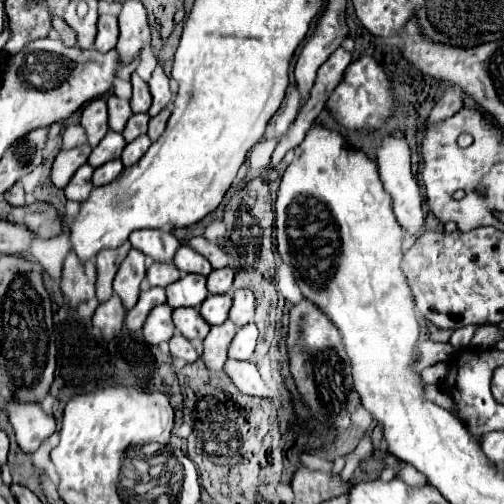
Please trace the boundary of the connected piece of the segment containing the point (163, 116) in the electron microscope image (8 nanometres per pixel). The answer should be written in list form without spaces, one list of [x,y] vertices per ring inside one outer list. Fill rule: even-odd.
[[[163,108],[155,118],[151,118],[151,122],[149,122],[149,132],[147,132],[147,136],[151,138],[151,142],[155,142],[155,140],[163,134],[169,116],[171,116],[171,110],[169,110],[169,108]]]

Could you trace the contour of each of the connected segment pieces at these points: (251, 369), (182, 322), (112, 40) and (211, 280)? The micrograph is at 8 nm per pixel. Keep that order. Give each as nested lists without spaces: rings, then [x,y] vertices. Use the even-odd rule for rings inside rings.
[[[227,360],[223,366],[225,374],[231,378],[231,382],[243,392],[251,396],[275,396],[275,390],[263,382],[259,376],[259,370],[253,362],[239,362],[239,360]]]
[[[197,308],[173,310],[173,324],[187,340],[203,340],[209,332],[209,324],[203,320]]]
[[[109,14],[99,16],[95,48],[97,48],[99,52],[109,52],[109,50],[113,50],[115,44],[117,44],[117,36],[119,36],[117,18],[115,18],[115,16],[109,16]]]
[[[231,268],[213,270],[207,276],[207,290],[211,294],[225,294],[225,292],[229,292],[231,284],[233,284],[233,270]]]

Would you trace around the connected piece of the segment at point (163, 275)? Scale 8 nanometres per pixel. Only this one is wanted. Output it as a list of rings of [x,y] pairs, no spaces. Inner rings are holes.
[[[155,262],[147,268],[147,282],[151,286],[169,286],[173,282],[177,282],[181,278],[179,270],[173,266],[173,264],[167,264],[167,262]]]

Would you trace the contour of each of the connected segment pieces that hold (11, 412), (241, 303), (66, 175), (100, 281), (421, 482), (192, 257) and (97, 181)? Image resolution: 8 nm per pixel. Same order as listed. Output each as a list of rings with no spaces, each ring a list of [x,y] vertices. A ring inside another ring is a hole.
[[[9,402],[6,409],[17,444],[27,454],[33,454],[55,432],[55,418],[47,416],[39,404]]]
[[[237,290],[233,296],[233,306],[229,312],[229,320],[235,326],[245,326],[253,320],[255,314],[255,296],[251,290]]]
[[[89,144],[71,148],[71,150],[61,150],[61,152],[57,154],[57,158],[53,160],[51,182],[53,182],[57,188],[65,188],[67,182],[71,180],[71,176],[77,172],[77,168],[87,162],[89,154],[91,154],[91,146],[89,146]]]
[[[125,242],[123,246],[115,248],[115,250],[101,250],[97,254],[97,300],[105,302],[111,298],[113,294],[113,278],[117,274],[119,264],[125,260],[125,256],[129,254],[132,246],[130,242]]]
[[[403,464],[399,476],[411,486],[425,486],[427,484],[427,476],[421,476],[421,472],[417,468],[413,468],[411,464]]]
[[[187,244],[181,246],[179,252],[175,252],[173,264],[175,264],[181,272],[185,272],[185,274],[195,272],[195,274],[203,274],[203,276],[207,276],[207,274],[213,270],[211,264],[209,264],[201,254],[193,252],[193,248],[189,248]]]
[[[111,160],[111,162],[103,164],[101,168],[97,168],[93,172],[93,186],[105,186],[105,184],[113,182],[121,170],[123,170],[121,160]]]

